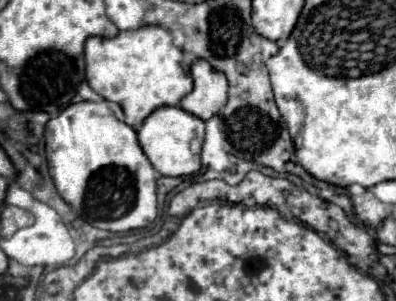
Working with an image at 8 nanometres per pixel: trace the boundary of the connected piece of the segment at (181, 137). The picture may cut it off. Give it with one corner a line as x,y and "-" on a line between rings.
158,107
150,117
146,117
142,129
138,131
138,141
154,165
154,169
162,175
168,177
182,177
182,175
192,175
200,171
200,155
194,155
190,149
192,139
196,137
196,131
204,127
204,121
182,107

